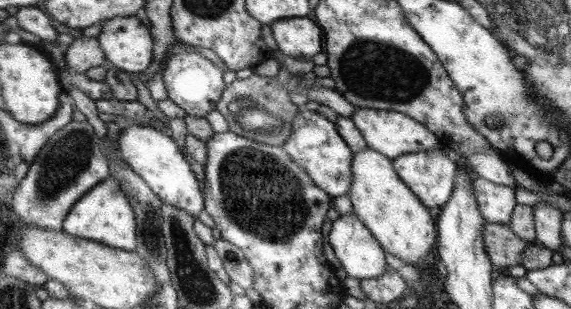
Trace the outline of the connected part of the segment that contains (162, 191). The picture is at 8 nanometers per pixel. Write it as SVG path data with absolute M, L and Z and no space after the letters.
M125 123L117 137L118 150L123 160L150 186L150 189L166 204L185 210L198 218L205 203L200 192L200 183L173 139L150 126Z

